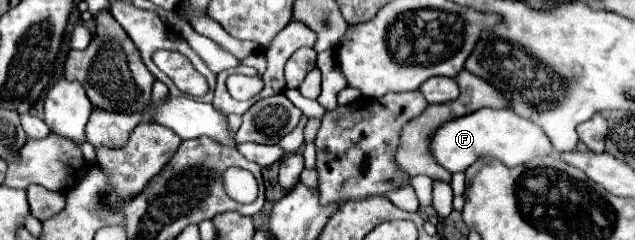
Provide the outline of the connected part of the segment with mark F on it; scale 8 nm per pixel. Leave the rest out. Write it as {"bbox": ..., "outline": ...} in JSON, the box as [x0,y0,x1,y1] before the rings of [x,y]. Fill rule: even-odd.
{"bbox":[428,109,552,173],"outline":[[[478,109],[460,119],[452,119],[450,123],[442,123],[428,139],[428,147],[436,163],[440,163],[446,171],[458,173],[466,171],[478,157],[492,155],[500,159],[508,167],[522,165],[538,155],[550,155],[552,145],[542,129],[530,123],[524,117],[518,117],[510,109]]]}

